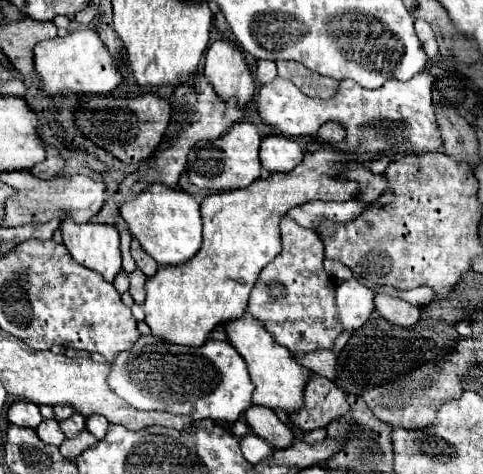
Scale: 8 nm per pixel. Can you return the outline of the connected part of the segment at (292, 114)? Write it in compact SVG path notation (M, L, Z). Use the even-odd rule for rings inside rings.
M423 71L405 83L391 79L383 87L369 91L357 85L355 81L345 79L339 83L337 93L333 97L313 99L301 93L289 79L275 77L271 83L259 87L257 113L267 125L273 127L275 133L287 137L315 135L323 123L337 121L347 131L345 147L341 149L341 153L349 157L349 161L357 161L369 167L373 159L397 159L411 153L419 155L443 149L441 129L435 121L433 81L435 77Z

